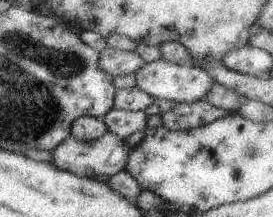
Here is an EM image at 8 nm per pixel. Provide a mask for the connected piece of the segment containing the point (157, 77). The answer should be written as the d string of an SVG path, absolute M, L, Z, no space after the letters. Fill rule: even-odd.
M164 61L146 63L133 73L137 88L154 99L192 103L204 99L215 81L198 67Z

